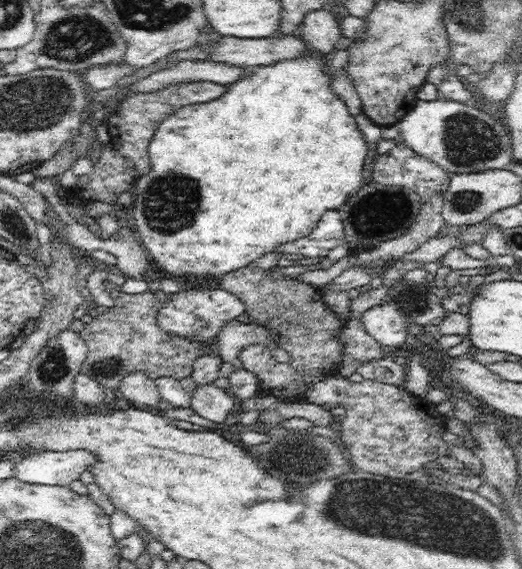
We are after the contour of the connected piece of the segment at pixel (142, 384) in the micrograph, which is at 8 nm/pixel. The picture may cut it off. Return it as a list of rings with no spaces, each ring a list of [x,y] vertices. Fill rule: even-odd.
[[[139,370],[123,378],[119,390],[125,399],[139,409],[156,411],[161,400],[155,381]]]

